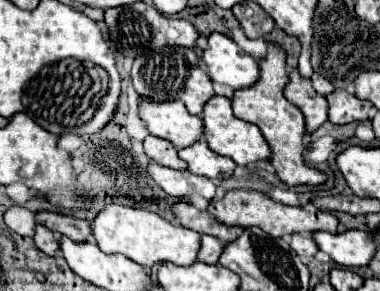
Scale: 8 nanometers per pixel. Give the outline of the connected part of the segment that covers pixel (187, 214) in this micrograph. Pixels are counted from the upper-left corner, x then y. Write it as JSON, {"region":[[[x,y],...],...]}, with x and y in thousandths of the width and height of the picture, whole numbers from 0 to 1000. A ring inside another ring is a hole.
{"region":[[[468,698],[458,704],[458,739],[468,753],[474,773],[484,773],[489,787],[521,794],[521,801],[542,801],[542,808],[563,808],[589,835],[621,828],[632,814],[632,801],[642,801],[637,780],[600,780],[584,773],[579,759],[568,759],[563,746],[553,746],[547,725],[526,725],[495,698]]]}

